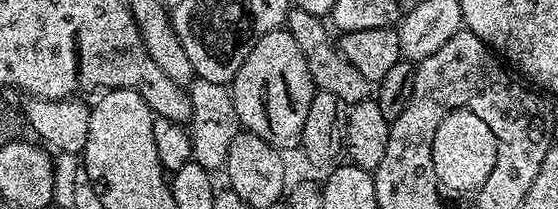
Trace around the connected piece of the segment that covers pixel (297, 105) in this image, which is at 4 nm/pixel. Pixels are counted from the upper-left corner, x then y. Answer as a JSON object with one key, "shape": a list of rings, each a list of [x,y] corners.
{"shape":[[[276,30],[261,37],[249,50],[249,58],[241,62],[241,70],[237,70],[229,89],[240,125],[246,131],[265,138],[265,142],[280,150],[300,147],[305,114],[309,114],[309,102],[317,89],[311,83],[301,46],[293,42],[287,31]]]}

